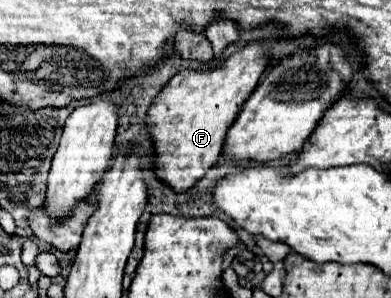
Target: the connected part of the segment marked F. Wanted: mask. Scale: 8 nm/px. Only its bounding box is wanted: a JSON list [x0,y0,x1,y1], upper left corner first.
[144,41,268,193]

